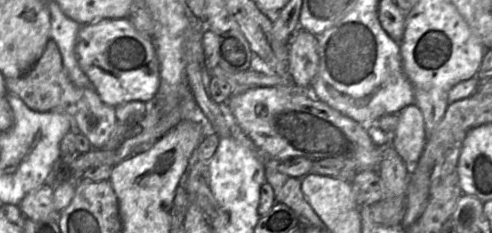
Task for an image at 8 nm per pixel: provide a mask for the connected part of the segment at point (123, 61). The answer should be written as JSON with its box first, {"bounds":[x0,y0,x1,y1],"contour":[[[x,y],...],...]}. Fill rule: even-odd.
{"bounds":[76,18,160,108],"contour":[[[127,18],[100,19],[81,25],[76,56],[101,101],[113,108],[130,101],[153,102],[160,87],[159,61],[152,39],[138,32]]]}

